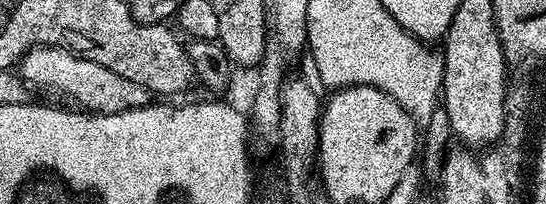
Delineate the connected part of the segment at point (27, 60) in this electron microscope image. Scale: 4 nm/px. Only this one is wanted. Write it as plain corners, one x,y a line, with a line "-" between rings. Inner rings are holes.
39,45
37,49
29,49
18,62
16,73
27,86
35,85
38,89
63,93
79,101
82,104
79,106
91,113
119,113
139,109
152,101
152,95
140,87
140,83
132,83
132,79
124,79
124,75
116,75
116,71
108,71
108,67
100,67
100,63
92,59
84,59
54,45

